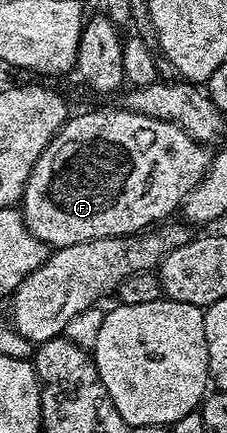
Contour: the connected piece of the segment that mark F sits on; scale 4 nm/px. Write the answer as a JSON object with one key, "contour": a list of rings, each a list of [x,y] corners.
{"contour":[[[127,108],[121,110],[92,110],[89,114],[80,114],[69,117],[54,140],[50,140],[48,147],[38,156],[34,168],[30,172],[30,180],[26,180],[24,197],[22,199],[22,213],[26,228],[38,240],[42,240],[49,248],[59,248],[78,244],[79,242],[89,242],[90,240],[102,240],[103,238],[126,238],[135,236],[157,224],[163,223],[172,213],[181,209],[184,197],[193,190],[204,178],[204,173],[208,171],[210,154],[207,154],[205,147],[201,143],[195,142],[178,124],[151,118],[145,114],[139,114]]]}

